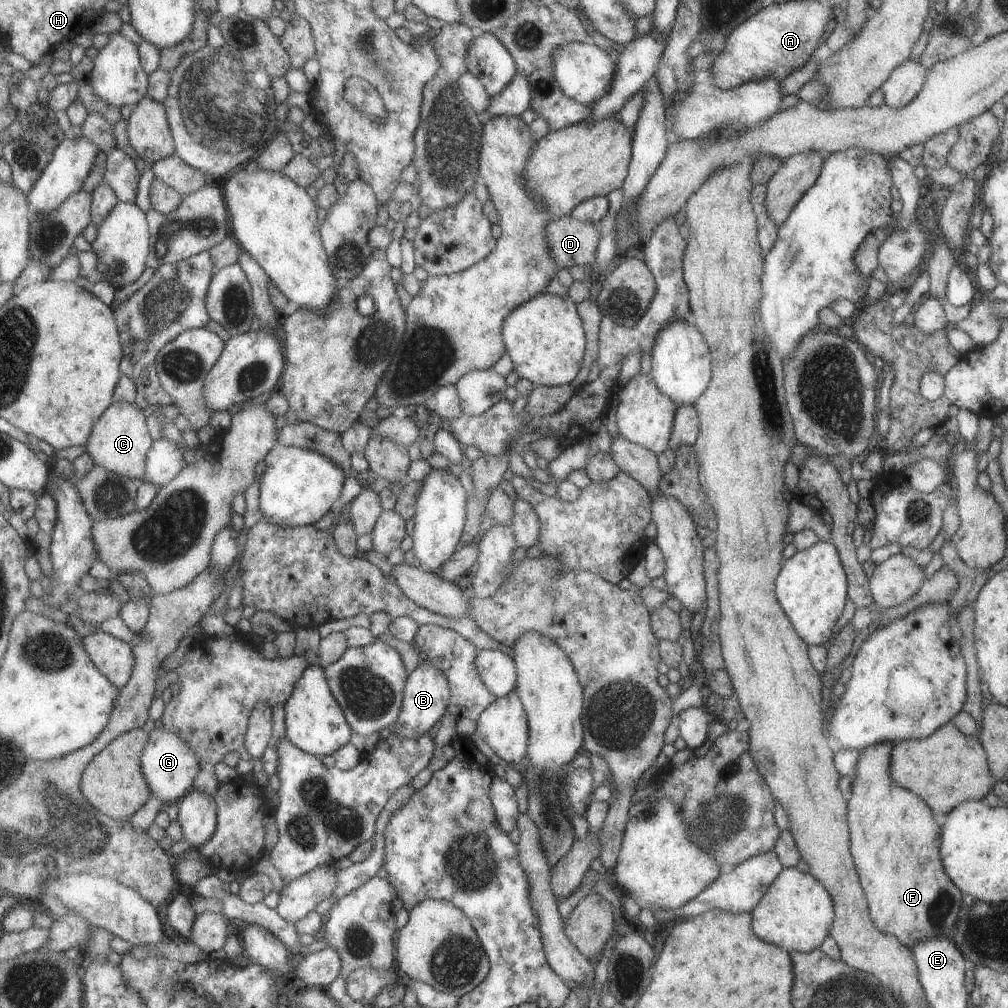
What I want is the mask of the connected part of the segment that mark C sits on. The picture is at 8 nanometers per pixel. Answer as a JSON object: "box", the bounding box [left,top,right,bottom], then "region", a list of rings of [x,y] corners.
{"box":[85,401,154,482],"region":[[[115,401],[94,426],[90,441],[85,446],[85,452],[91,456],[95,465],[102,466],[109,472],[143,482],[146,478],[147,457],[153,445],[154,440],[149,434],[147,417],[145,418],[143,409],[136,403]]]}

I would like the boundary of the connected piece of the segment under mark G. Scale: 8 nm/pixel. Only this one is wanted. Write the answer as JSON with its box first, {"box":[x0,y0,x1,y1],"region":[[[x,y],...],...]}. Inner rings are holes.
{"box":[142,725,202,806],"region":[[[160,725],[151,732],[150,739],[142,756],[145,778],[152,790],[152,796],[160,798],[167,806],[182,800],[194,788],[194,782],[202,767],[200,758],[190,743],[180,736],[166,731]]]}

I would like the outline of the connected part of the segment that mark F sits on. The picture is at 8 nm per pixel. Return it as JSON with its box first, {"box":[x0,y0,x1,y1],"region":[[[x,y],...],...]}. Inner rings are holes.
{"box":[846,743,962,948],"region":[[[879,743],[871,746],[866,746],[858,756],[856,762],[856,769],[854,777],[851,779],[850,793],[846,798],[847,814],[846,819],[848,822],[848,831],[850,836],[850,853],[853,859],[855,870],[857,870],[857,876],[859,876],[859,882],[861,882],[861,888],[865,892],[865,900],[867,900],[868,911],[871,920],[877,927],[877,930],[892,934],[901,944],[911,948],[917,941],[930,937],[931,935],[944,935],[945,929],[952,924],[956,924],[958,916],[960,914],[960,902],[962,892],[953,884],[953,881],[947,876],[945,869],[943,868],[940,856],[940,825],[933,818],[931,809],[927,808],[926,804],[923,804],[923,800],[911,791],[900,787],[892,781],[890,775],[890,752],[893,743]]]}

